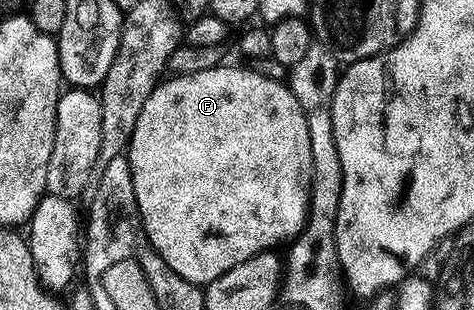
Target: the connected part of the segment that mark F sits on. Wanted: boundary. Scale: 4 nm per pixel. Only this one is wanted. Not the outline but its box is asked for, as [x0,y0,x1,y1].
[126,63,312,287]

